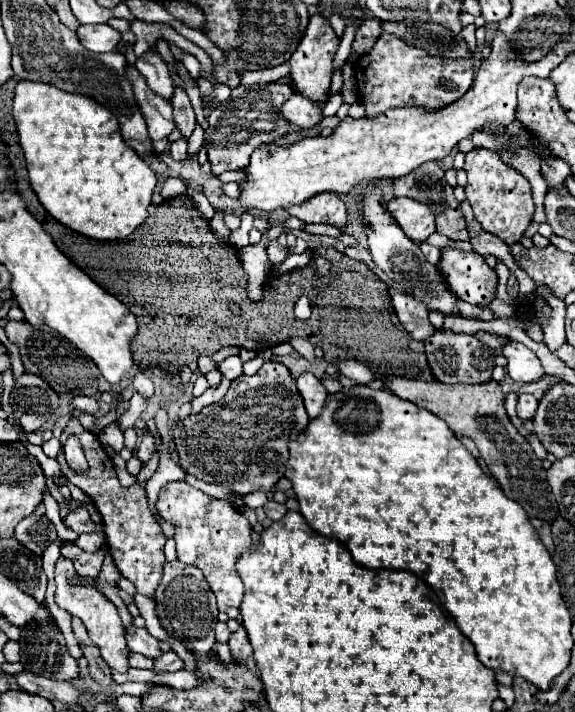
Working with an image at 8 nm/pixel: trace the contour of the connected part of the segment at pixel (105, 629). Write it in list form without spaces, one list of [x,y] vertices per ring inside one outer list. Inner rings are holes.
[[[63,556],[57,561],[54,582],[56,582],[56,594],[54,594],[56,604],[58,604],[62,610],[70,612],[72,616],[78,616],[78,618],[84,622],[84,626],[86,626],[86,630],[88,630],[92,642],[100,648],[102,658],[106,660],[106,664],[108,664],[112,670],[126,672],[126,670],[130,668],[130,666],[128,666],[128,648],[126,648],[126,640],[124,640],[124,626],[122,626],[122,622],[120,622],[120,616],[118,616],[116,606],[114,606],[88,578],[80,576],[80,574],[72,568],[72,562],[66,560]],[[68,576],[76,576],[76,578],[78,578],[78,584],[70,584],[70,582],[68,582]]]

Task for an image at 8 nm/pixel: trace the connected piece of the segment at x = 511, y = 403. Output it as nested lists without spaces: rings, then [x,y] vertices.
[[[508,392],[508,394],[504,396],[504,408],[506,408],[506,414],[508,414],[510,422],[512,422],[516,428],[520,428],[522,422],[516,418],[516,412],[514,412],[514,408],[516,408],[516,400],[518,400],[518,394],[516,394],[516,392]]]

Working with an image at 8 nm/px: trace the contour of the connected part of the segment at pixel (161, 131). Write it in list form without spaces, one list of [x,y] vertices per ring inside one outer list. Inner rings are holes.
[[[126,66],[126,76],[128,76],[128,82],[132,84],[136,102],[146,120],[152,142],[156,144],[158,140],[168,138],[168,134],[172,130],[176,130],[176,122],[172,120],[172,104],[168,100],[164,100],[162,96],[156,96],[148,88],[144,76],[134,66]]]

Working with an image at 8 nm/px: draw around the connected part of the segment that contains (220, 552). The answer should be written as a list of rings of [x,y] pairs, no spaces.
[[[186,482],[166,484],[160,490],[156,508],[158,508],[158,514],[164,520],[172,522],[176,528],[174,540],[176,540],[178,560],[184,564],[194,564],[204,572],[212,592],[216,594],[218,610],[226,612],[232,606],[240,606],[244,586],[242,586],[240,576],[236,574],[234,564],[236,564],[238,556],[244,550],[248,550],[252,544],[252,540],[250,540],[252,528],[250,528],[250,522],[246,520],[246,516],[240,514],[230,502],[212,498],[198,488],[192,488]]]

